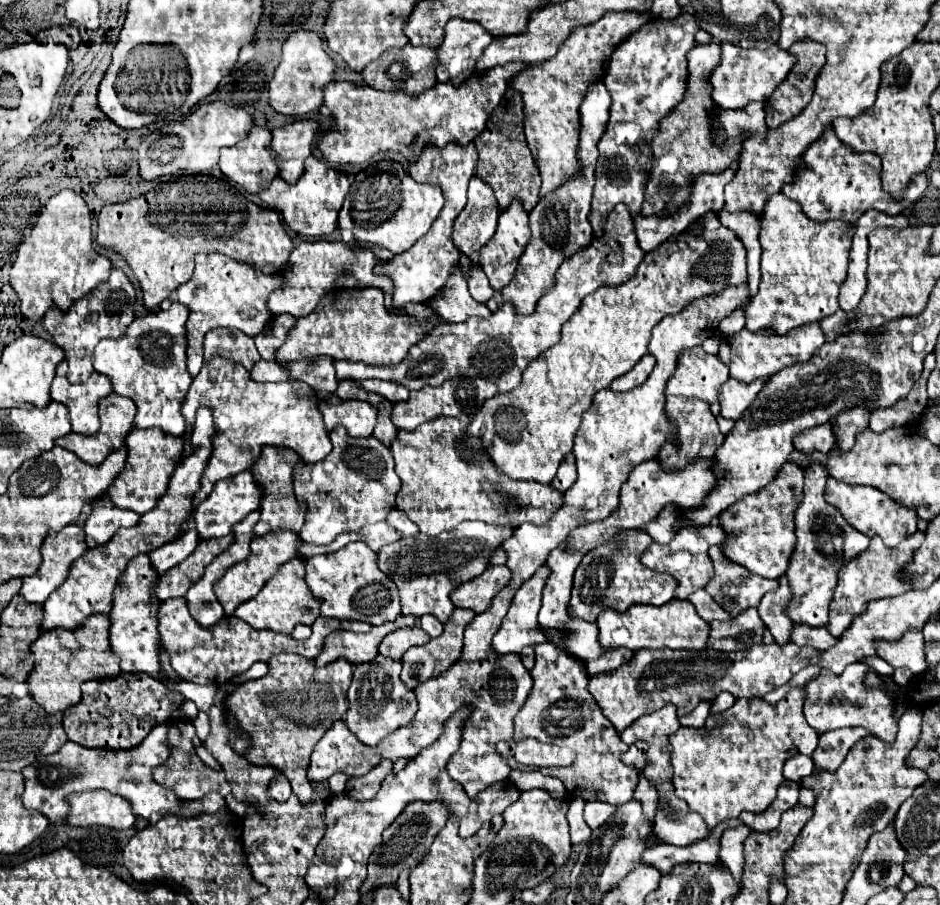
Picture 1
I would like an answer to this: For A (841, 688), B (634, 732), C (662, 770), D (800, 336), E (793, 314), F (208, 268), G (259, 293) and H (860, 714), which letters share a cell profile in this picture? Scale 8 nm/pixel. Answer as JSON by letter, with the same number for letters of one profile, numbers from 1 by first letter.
{"A":1,"B":2,"C":2,"D":3,"E":4,"F":5,"G":5,"H":1}

